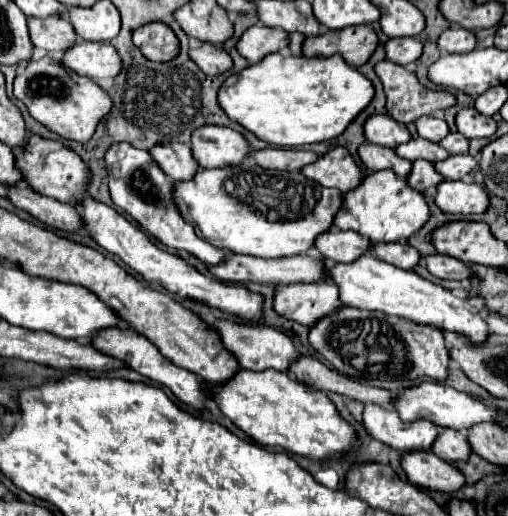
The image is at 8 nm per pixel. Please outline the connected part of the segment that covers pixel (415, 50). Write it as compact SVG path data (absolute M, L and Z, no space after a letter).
M390 38L384 50L386 50L386 60L406 66L420 58L422 42L418 38Z

